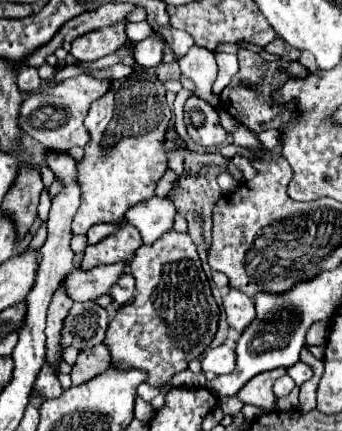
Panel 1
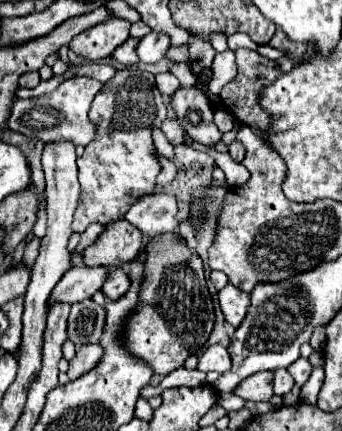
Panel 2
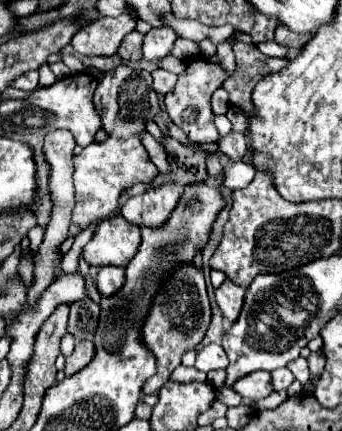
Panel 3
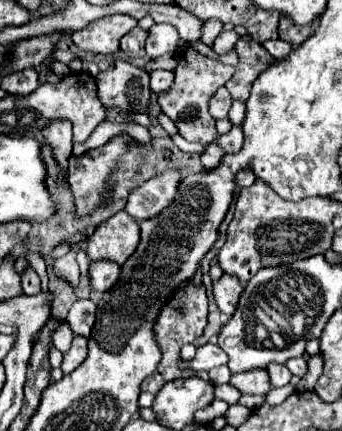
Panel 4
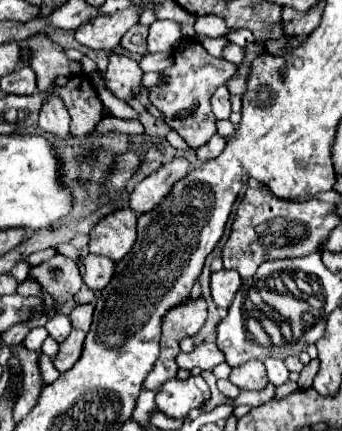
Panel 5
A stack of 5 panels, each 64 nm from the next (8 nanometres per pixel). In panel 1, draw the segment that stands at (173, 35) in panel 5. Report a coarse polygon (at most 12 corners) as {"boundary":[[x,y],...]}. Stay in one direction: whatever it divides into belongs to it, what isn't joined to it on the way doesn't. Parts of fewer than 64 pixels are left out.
{"boundary":[[154,34],[136,42],[138,66],[158,66],[164,56],[164,40]]}

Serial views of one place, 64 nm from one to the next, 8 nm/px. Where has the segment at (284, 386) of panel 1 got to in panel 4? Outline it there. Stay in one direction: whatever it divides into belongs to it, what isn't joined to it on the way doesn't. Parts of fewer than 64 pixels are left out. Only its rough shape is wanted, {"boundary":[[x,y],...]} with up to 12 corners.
{"boundary":[[268,364],[272,386],[286,386],[292,378],[284,364]]}

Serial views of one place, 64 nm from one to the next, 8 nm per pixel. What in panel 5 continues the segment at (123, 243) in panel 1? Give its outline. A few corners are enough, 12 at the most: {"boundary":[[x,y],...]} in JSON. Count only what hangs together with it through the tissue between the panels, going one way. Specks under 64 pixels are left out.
{"boundary":[[128,206],[90,230],[88,250],[112,262],[136,242],[138,214]]}

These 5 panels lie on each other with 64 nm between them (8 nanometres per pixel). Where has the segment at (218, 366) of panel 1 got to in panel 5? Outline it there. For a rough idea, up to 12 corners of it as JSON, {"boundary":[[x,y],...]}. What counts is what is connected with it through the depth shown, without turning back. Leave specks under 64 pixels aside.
{"boundary":[[214,342],[180,352],[176,364],[186,370],[212,370],[224,362]]}

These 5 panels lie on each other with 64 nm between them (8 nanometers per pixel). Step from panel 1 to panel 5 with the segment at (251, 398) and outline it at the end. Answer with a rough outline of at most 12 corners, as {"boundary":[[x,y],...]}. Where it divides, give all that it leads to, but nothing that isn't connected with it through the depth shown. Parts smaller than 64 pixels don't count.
{"boundary":[[248,360],[230,372],[240,390],[268,384],[264,364]]}

